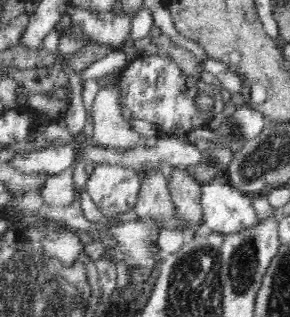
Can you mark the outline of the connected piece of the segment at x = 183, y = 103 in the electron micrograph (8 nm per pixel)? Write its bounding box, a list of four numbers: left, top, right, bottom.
[119,54,224,138]

